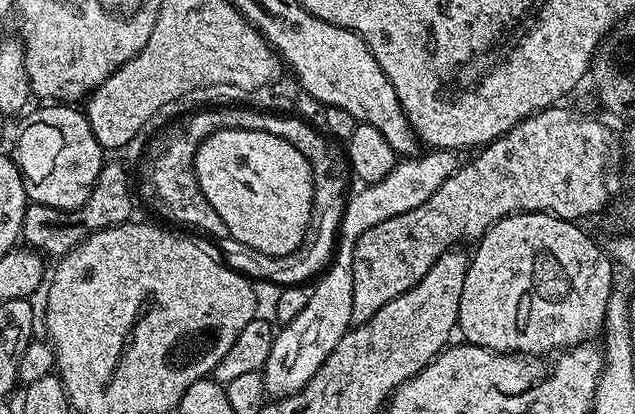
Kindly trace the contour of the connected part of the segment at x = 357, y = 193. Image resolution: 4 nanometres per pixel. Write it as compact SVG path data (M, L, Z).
M429 149L424 153L428 154L421 153L419 156L408 156L397 161L394 169L382 180L374 183L356 180L349 185L333 259L315 281L301 315L281 327L276 333L274 344L271 345L262 371L264 390L269 397L284 397L300 391L317 374L318 368L351 327L354 248L357 247L358 240L370 228L382 224L382 220L402 216L402 212L411 212L413 208L426 204L426 200L430 200L430 196L434 196L434 192L438 192L438 188L442 188L442 184L446 184L446 180L450 180L450 176L454 176L454 172L461 168L462 158L455 150Z

